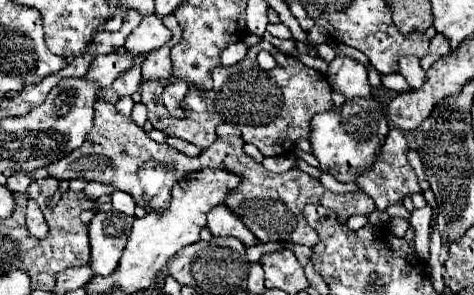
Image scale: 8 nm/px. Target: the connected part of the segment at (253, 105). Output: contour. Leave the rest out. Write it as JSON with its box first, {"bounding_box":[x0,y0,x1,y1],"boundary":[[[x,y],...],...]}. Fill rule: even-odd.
{"bounding_box":[140,42,332,156],"boundary":[[[260,42],[258,46],[248,48],[248,54],[244,60],[240,60],[234,66],[218,66],[212,76],[212,88],[202,94],[202,90],[194,90],[190,86],[188,94],[182,100],[182,108],[186,112],[184,118],[172,116],[166,106],[162,104],[162,90],[164,84],[160,82],[172,82],[168,80],[142,80],[140,94],[142,104],[148,108],[148,120],[156,130],[162,130],[168,136],[182,138],[200,150],[210,148],[216,142],[216,126],[220,124],[232,124],[242,132],[242,138],[246,144],[254,144],[264,156],[282,156],[290,154],[294,150],[298,138],[308,138],[310,132],[310,120],[314,114],[326,112],[332,108],[332,90],[326,82],[326,76],[320,74],[314,68],[308,68],[302,64],[300,58],[282,54],[274,50],[272,46],[266,48],[268,42]],[[260,48],[268,50],[276,58],[274,70],[262,70],[256,62],[256,56]]]}

